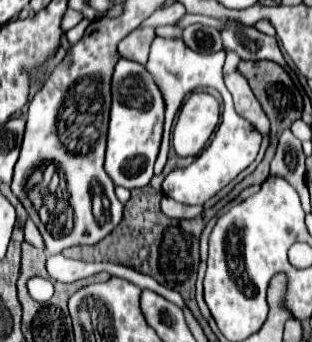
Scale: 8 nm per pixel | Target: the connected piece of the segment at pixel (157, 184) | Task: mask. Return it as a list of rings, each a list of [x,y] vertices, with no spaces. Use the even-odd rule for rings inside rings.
[[[153,178],[151,184],[147,184],[147,188],[131,190],[131,200],[125,204],[123,220],[115,228],[115,232],[111,232],[111,236],[105,236],[99,244],[93,244],[93,246],[69,248],[69,250],[65,250],[65,256],[77,258],[77,260],[85,260],[85,262],[107,260],[107,262],[119,262],[119,264],[125,264],[125,266],[133,266],[133,268],[153,276],[159,284],[165,284],[167,288],[177,290],[183,296],[185,304],[193,310],[193,306],[197,306],[195,304],[195,280],[197,280],[197,266],[199,266],[199,236],[203,232],[205,220],[201,216],[193,218],[193,220],[173,220],[173,218],[167,218],[159,210],[159,200],[163,196],[161,182],[163,182],[163,178]]]

